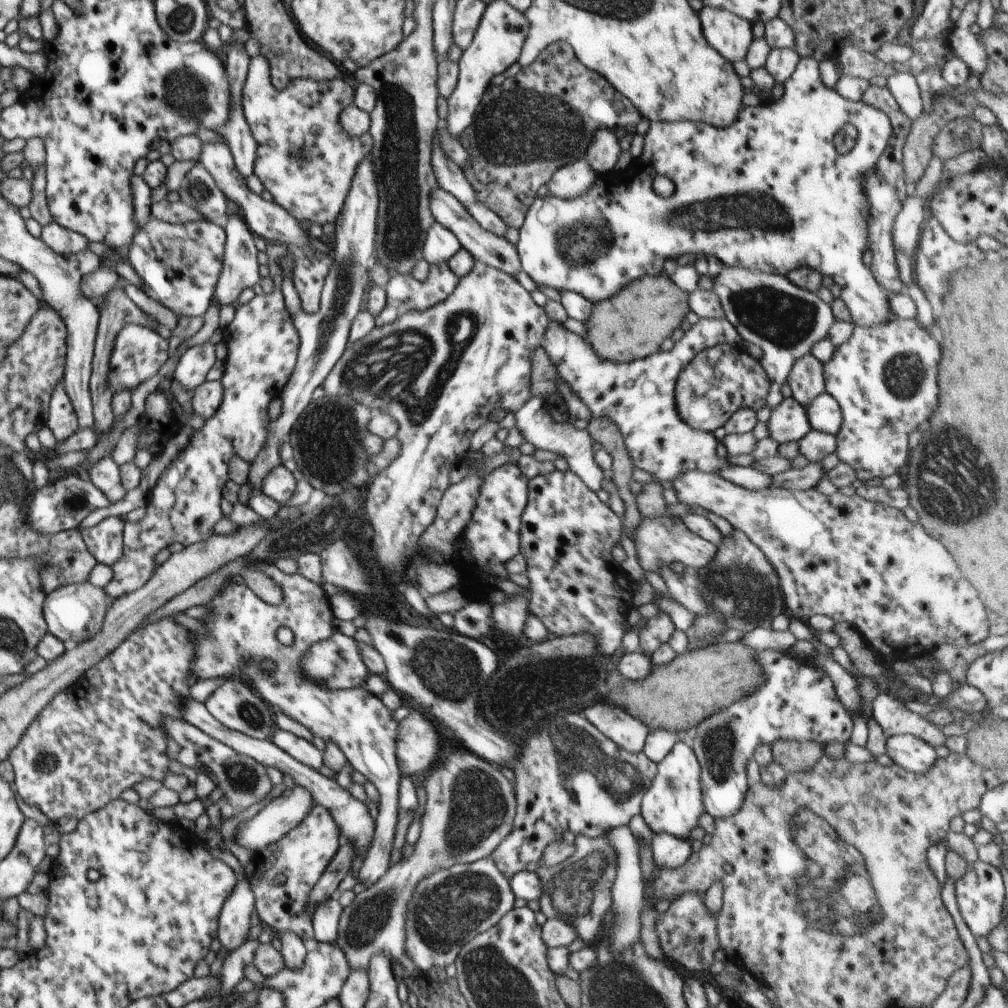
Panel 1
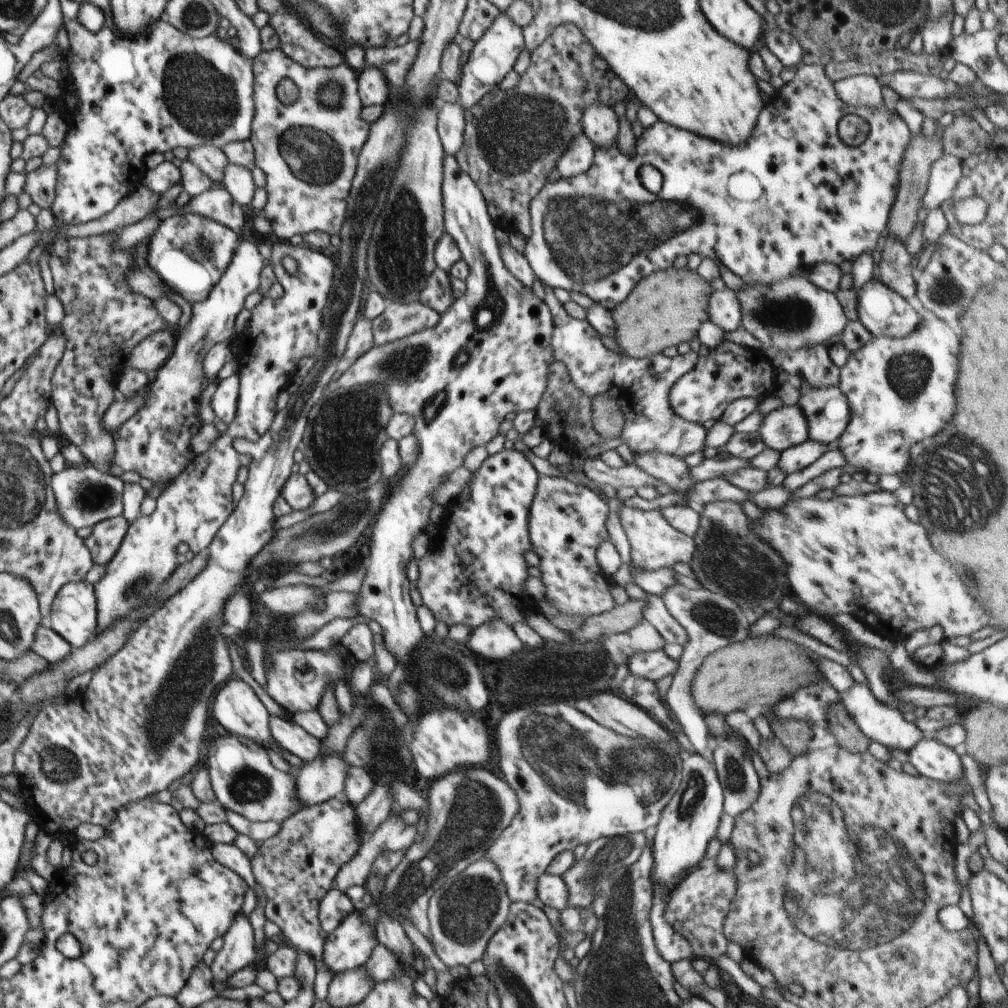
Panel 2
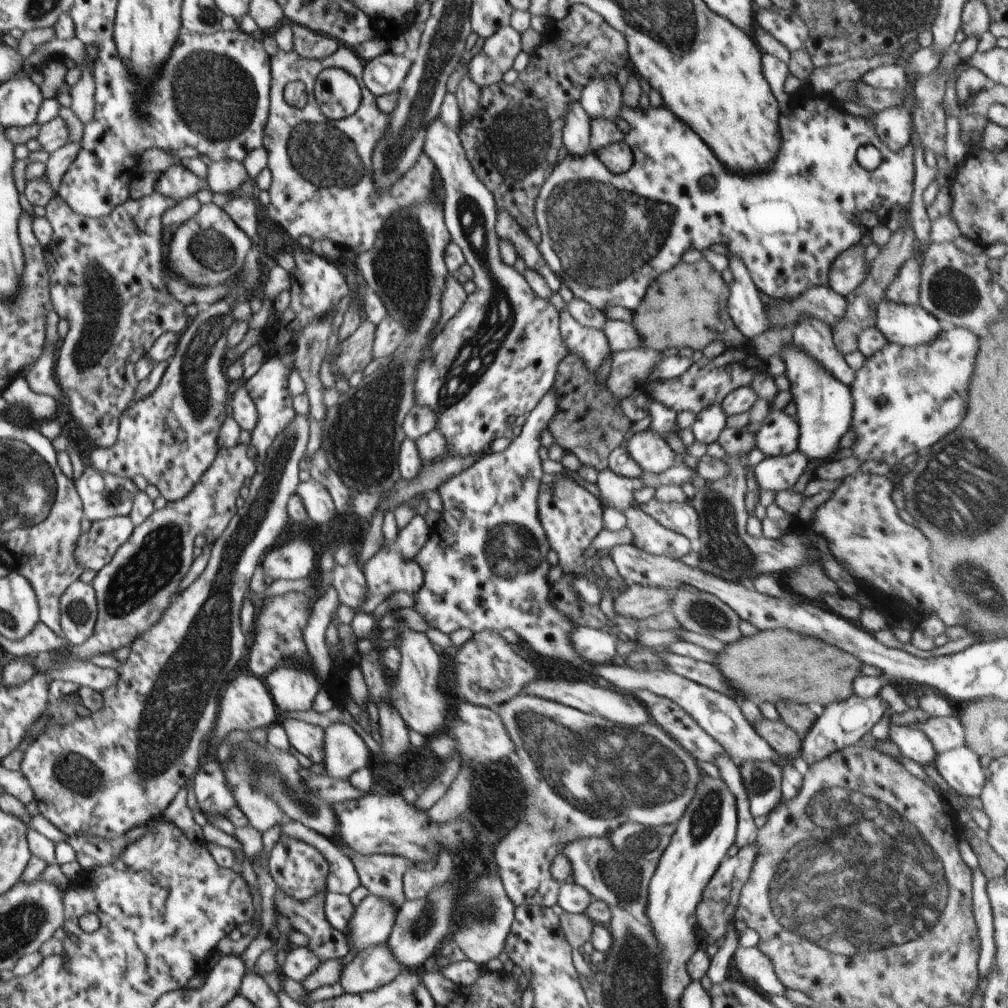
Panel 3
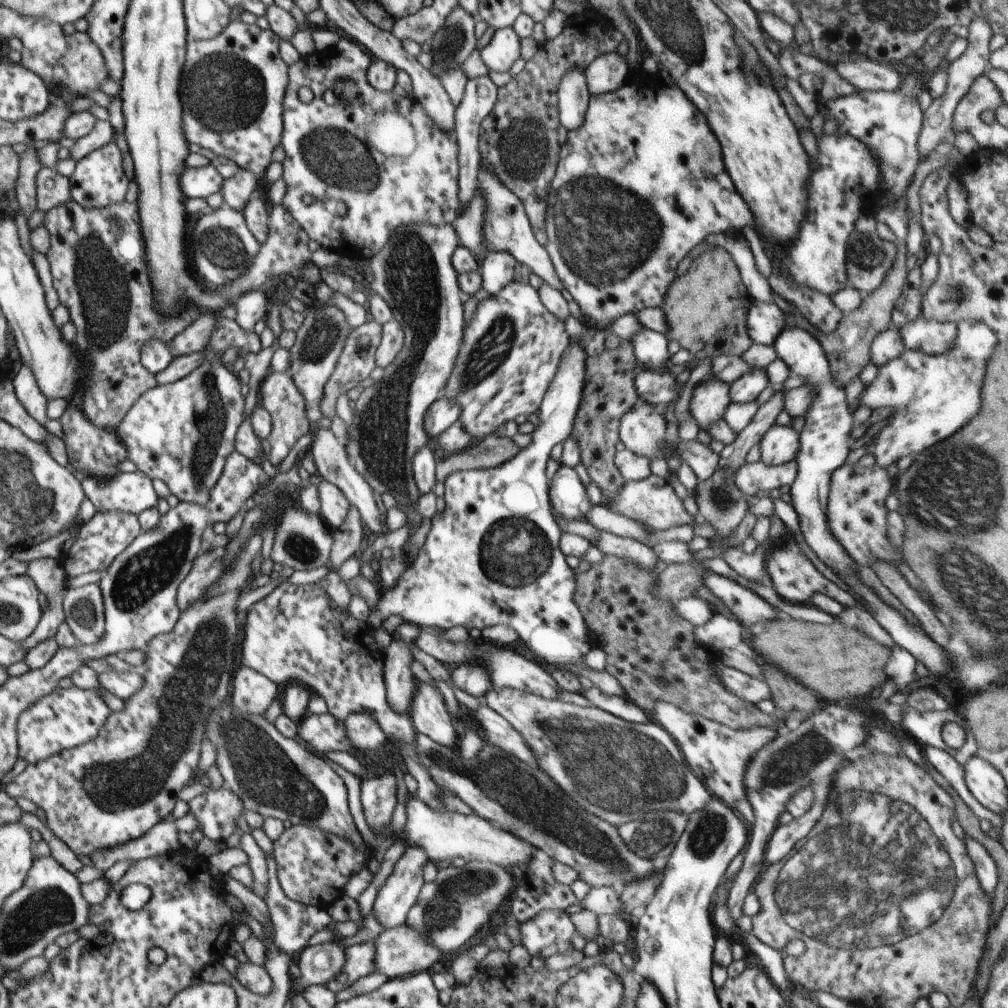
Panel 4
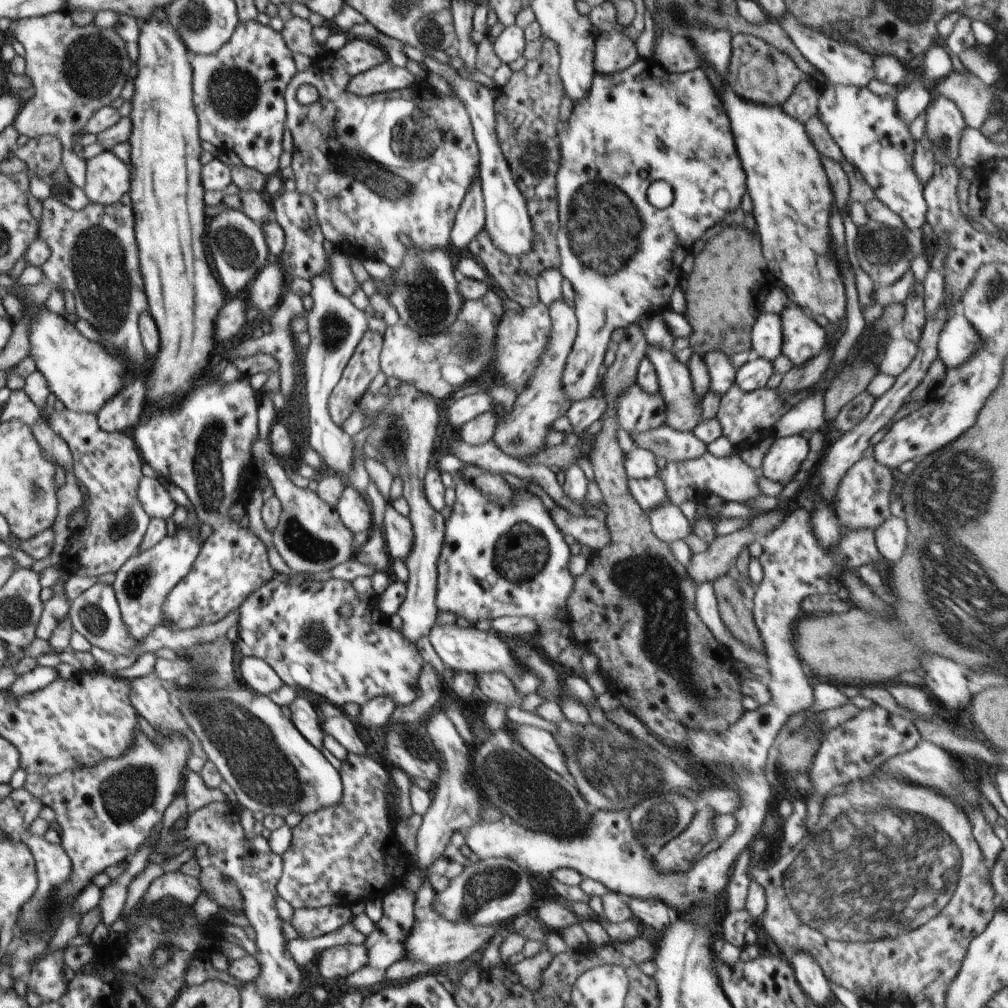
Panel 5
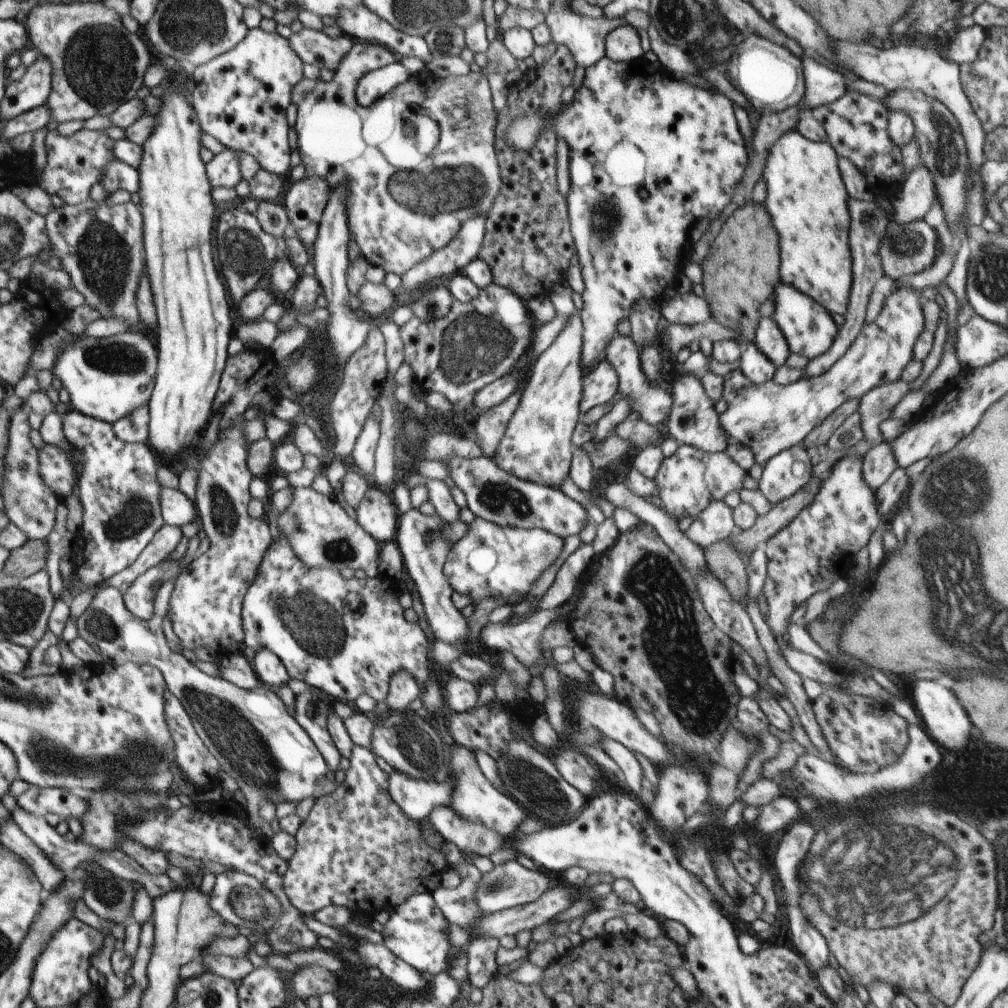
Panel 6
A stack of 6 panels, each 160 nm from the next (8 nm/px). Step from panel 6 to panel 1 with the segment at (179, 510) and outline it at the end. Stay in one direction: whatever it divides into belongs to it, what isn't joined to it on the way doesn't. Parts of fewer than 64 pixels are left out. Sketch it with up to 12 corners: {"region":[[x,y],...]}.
{"region":[[74,473],[32,496],[26,524],[40,534],[78,529],[111,506]]}

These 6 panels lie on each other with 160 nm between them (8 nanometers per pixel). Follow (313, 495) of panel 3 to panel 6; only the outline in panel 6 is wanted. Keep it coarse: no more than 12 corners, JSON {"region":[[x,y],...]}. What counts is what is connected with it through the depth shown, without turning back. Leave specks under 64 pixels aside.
{"region":[[372,486],[355,510],[382,544],[394,540],[400,514],[390,495]]}

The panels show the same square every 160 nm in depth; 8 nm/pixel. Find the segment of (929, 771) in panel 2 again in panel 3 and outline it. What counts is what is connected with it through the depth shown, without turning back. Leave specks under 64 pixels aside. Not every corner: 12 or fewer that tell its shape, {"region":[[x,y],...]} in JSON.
{"region":[[962,744],[938,751],[933,765],[964,798],[980,798],[986,761]]}

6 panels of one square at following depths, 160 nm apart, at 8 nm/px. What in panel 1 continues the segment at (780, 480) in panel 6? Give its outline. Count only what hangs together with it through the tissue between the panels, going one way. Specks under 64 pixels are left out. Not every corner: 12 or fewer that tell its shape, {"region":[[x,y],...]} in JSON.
{"region":[[792,397],[770,412],[770,437],[779,445],[813,429],[807,410]]}

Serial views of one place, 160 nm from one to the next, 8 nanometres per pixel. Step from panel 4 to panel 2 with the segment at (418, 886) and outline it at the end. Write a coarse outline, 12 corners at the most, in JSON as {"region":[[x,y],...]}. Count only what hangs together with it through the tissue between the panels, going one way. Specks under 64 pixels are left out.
{"region":[[354,909],[326,938],[333,976],[363,967],[378,942]]}

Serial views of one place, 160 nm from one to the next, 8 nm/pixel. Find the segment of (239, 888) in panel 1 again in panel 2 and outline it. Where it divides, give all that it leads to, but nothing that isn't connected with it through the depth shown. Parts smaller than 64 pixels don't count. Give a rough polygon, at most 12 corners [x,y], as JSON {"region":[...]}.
{"region":[[234,916],[211,964],[213,989],[256,960],[250,920]]}

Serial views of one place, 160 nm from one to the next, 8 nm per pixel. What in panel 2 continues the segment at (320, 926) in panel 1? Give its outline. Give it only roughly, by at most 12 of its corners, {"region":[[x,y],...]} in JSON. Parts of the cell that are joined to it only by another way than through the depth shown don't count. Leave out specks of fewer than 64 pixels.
{"region":[[331,889],[319,907],[319,920],[330,935],[354,906]]}

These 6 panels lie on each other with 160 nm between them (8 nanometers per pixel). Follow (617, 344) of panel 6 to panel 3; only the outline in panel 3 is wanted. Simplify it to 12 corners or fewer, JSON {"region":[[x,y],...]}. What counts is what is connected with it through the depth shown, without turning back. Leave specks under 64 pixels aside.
{"region":[[652,429],[628,440],[629,455],[644,472],[676,464],[663,436]]}

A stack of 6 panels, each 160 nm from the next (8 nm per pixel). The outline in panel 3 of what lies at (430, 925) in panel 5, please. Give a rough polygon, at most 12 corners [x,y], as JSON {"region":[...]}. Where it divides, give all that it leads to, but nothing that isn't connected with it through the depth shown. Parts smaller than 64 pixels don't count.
{"region":[[389,944],[361,950],[339,983],[346,993],[373,991],[403,970]]}

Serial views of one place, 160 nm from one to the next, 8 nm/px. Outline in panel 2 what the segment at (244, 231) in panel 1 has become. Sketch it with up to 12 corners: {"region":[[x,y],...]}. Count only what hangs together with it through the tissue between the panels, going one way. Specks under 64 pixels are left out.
{"region":[[240,236],[234,256],[145,405],[113,432],[110,475],[164,489],[196,458],[198,402],[212,346],[236,337],[264,267]]}

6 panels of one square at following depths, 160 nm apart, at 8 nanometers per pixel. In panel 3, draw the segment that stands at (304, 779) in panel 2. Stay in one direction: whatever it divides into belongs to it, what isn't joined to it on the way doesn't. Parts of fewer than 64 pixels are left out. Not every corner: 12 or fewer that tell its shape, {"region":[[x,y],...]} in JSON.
{"region":[[350,724],[324,732],[326,775],[343,779],[372,752]]}

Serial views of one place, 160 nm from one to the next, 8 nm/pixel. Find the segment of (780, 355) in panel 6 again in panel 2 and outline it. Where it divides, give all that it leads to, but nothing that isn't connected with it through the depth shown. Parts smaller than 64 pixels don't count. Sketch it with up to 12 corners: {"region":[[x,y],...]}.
{"region":[[737,292],[709,298],[709,320],[726,332],[741,326]]}

